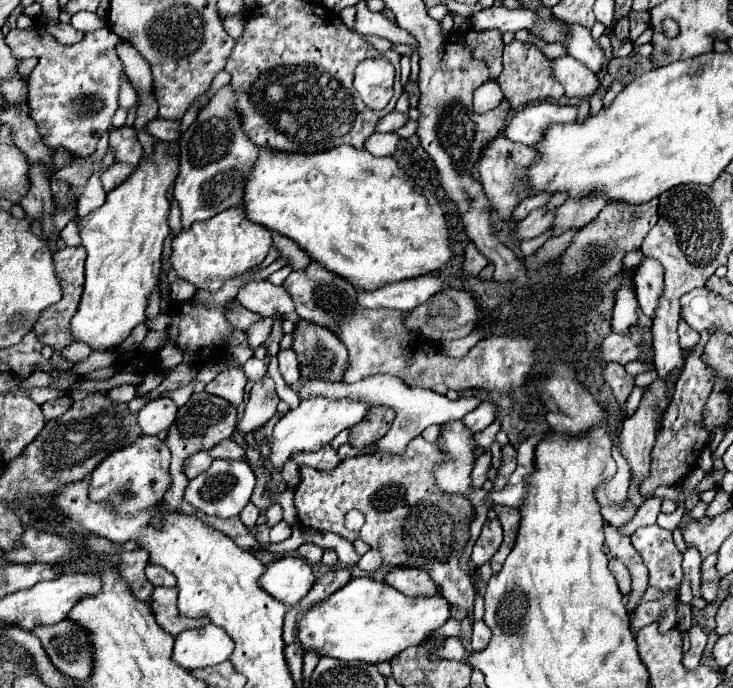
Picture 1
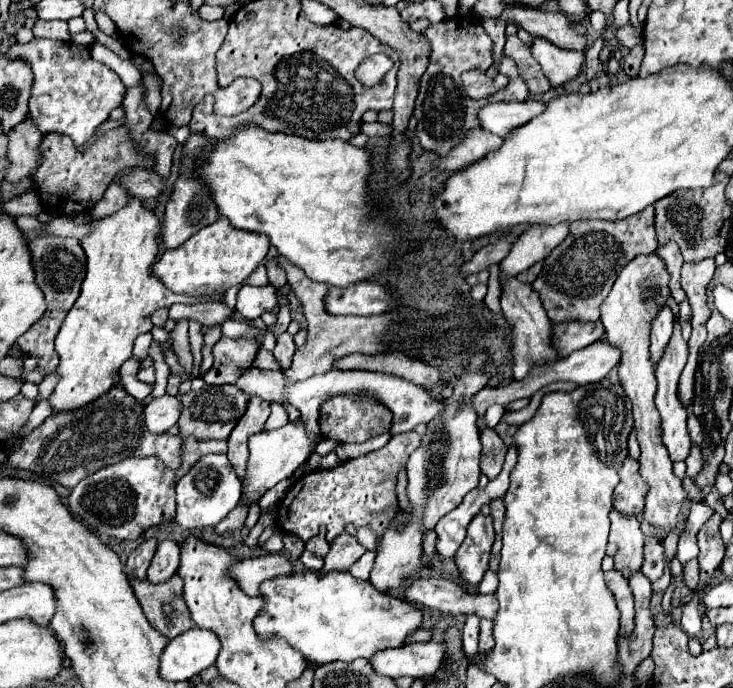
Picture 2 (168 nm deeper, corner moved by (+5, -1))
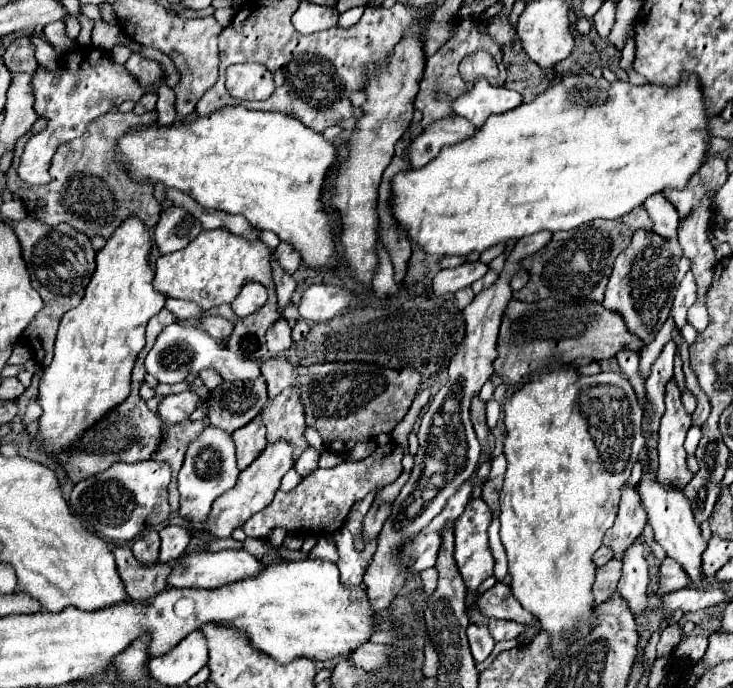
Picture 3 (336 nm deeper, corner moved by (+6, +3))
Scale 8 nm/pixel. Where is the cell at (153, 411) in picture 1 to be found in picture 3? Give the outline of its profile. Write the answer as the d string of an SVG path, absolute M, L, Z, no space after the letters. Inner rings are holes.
M184 391L178 395L168 395L158 407L158 415L162 421L180 423L190 417L190 413L198 407L200 397L194 391Z

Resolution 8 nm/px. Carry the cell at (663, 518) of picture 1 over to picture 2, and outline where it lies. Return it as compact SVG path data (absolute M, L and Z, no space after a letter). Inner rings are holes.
M692 444L690 454L685 460L686 463L686 475L690 478L695 478L703 469L704 461L700 449Z

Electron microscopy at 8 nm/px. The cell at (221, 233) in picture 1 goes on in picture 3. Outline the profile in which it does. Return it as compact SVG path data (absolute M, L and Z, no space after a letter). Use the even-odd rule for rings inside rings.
M226 229L202 231L186 249L158 257L154 289L166 297L186 299L200 305L202 311L232 303L248 281L258 281L264 287L274 287L270 273L270 249L262 243L248 243Z

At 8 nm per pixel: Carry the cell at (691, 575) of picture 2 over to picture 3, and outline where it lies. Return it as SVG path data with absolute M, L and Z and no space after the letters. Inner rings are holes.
M666 557L660 563L660 585L656 589L656 595L664 595L682 587L688 587L686 573L682 573L682 567L676 561L670 561L670 557Z

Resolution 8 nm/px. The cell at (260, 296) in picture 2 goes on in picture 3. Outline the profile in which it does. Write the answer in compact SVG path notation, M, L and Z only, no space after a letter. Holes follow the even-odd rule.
M250 281L244 285L242 293L232 303L232 311L238 319L242 319L256 313L264 303L266 303L266 287L256 281Z

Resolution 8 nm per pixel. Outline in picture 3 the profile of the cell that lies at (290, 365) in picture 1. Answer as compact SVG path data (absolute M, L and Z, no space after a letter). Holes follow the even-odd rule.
M278 319L274 325L270 325L270 329L266 331L266 343L268 343L268 349L270 353L278 353L278 351L284 351L292 345L292 339L290 339L290 325L286 323L286 319Z

